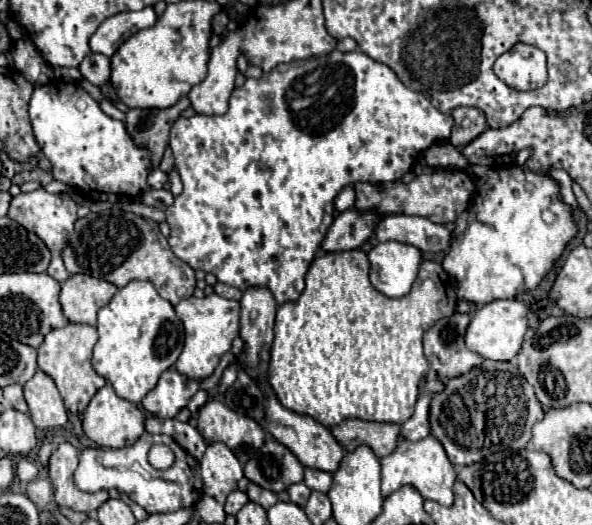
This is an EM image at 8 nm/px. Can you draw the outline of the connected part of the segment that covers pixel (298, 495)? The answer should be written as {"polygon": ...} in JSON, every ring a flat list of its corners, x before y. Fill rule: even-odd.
{"polygon":[[303,482,291,484,287,492,289,492,291,502,295,502,297,506,305,506,305,504,307,504,307,498,309,498,309,494,311,494,311,490,309,490,309,488,307,488]]}

